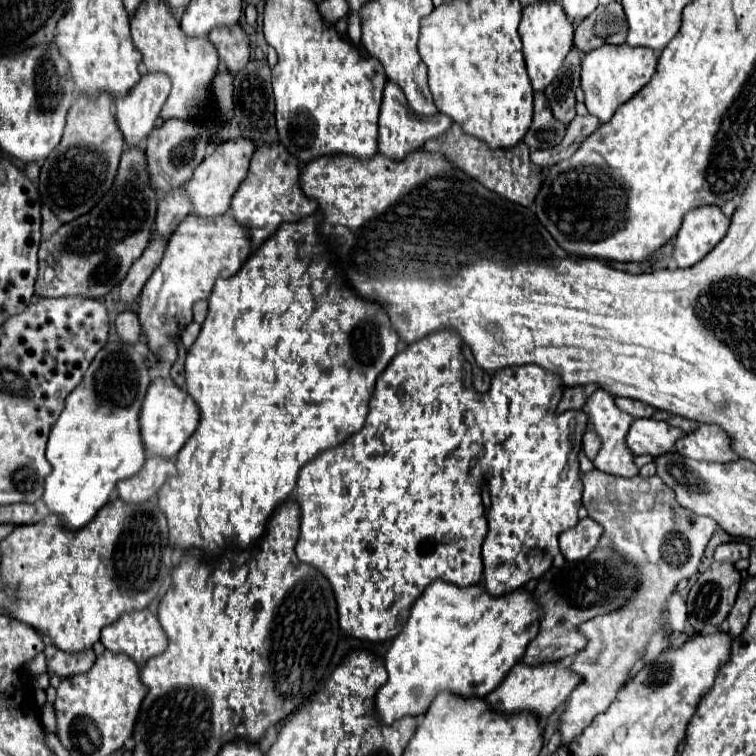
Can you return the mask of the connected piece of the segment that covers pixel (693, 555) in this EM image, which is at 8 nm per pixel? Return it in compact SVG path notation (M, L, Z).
M596 469L580 473L584 483L582 503L588 509L588 517L596 519L604 527L608 545L638 571L638 587L634 595L616 611L598 615L578 627L588 639L588 645L576 655L570 671L580 675L580 683L572 691L566 709L558 723L560 747L582 735L588 723L608 709L620 687L628 681L628 675L648 649L652 635L664 629L664 605L674 593L680 581L690 579L700 565L704 549L718 529L710 517L698 517L696 513L680 507L674 499L674 491L660 481L658 475L642 479L612 477Z

